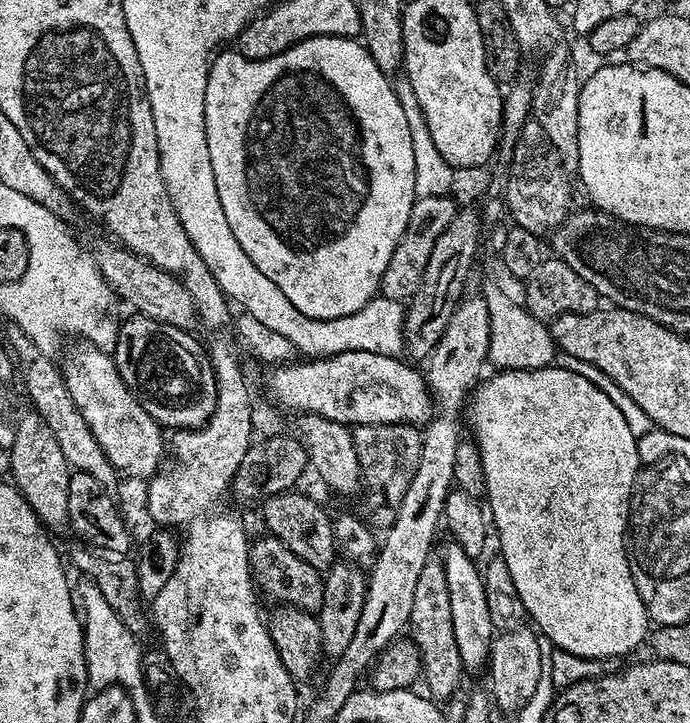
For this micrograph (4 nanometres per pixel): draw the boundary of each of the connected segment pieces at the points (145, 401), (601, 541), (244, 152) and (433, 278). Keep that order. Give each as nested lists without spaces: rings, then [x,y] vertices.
[[[139,314],[129,315],[128,321],[120,324],[120,332],[116,335],[116,351],[114,359],[116,369],[122,374],[122,378],[126,382],[128,389],[138,398],[140,405],[146,410],[146,414],[150,414],[150,418],[154,418],[160,425],[168,430],[179,430],[182,428],[201,428],[204,423],[214,414],[216,409],[216,376],[212,372],[212,363],[208,360],[208,353],[203,343],[199,344],[191,335],[191,331],[175,328],[169,324],[158,322],[149,316],[141,316]]]
[[[549,366],[546,368],[535,368],[534,370],[514,370],[513,368],[507,370],[496,370],[491,373],[493,376],[486,380],[481,379],[472,389],[471,395],[467,399],[466,403],[466,424],[472,427],[474,435],[474,441],[477,447],[480,448],[482,458],[482,470],[485,471],[485,490],[486,490],[486,508],[490,513],[491,523],[494,525],[494,536],[500,539],[500,552],[499,555],[506,562],[506,566],[510,570],[510,578],[514,578],[514,587],[518,590],[518,598],[522,598],[522,606],[525,607],[527,612],[527,619],[531,621],[533,625],[542,633],[544,631],[543,639],[549,640],[550,645],[555,646],[562,651],[569,651],[570,654],[578,654],[582,658],[594,658],[595,660],[602,660],[610,655],[618,655],[627,657],[632,654],[635,647],[639,643],[646,640],[646,637],[650,632],[650,621],[646,609],[644,609],[644,603],[642,598],[638,594],[638,586],[634,586],[634,578],[632,577],[632,562],[630,559],[630,548],[626,543],[626,537],[630,532],[630,525],[628,522],[628,510],[632,502],[632,488],[636,484],[636,474],[640,471],[642,465],[638,458],[638,446],[636,441],[638,437],[634,434],[630,434],[630,426],[626,426],[626,418],[622,418],[622,413],[618,411],[618,406],[614,406],[614,402],[610,402],[610,398],[606,398],[606,394],[598,388],[598,386],[592,384],[590,381],[583,377],[582,374],[572,373],[570,370],[562,369],[557,366]]]
[[[315,36],[298,42],[284,52],[274,54],[265,60],[251,60],[235,50],[223,52],[221,51],[208,65],[204,121],[206,122],[206,146],[210,150],[210,166],[214,166],[214,182],[218,186],[218,198],[222,202],[223,212],[226,213],[226,222],[230,222],[230,230],[234,234],[234,238],[238,238],[238,246],[242,246],[242,250],[246,250],[246,258],[250,258],[250,262],[254,262],[254,266],[258,266],[258,270],[262,270],[262,274],[266,274],[266,278],[270,278],[270,282],[274,282],[274,286],[278,286],[278,290],[282,290],[282,294],[286,294],[286,298],[290,298],[290,306],[294,306],[294,310],[319,320],[342,318],[362,310],[362,306],[366,306],[366,302],[374,299],[380,291],[380,279],[386,266],[390,263],[390,254],[394,254],[402,234],[408,229],[410,210],[417,197],[414,190],[414,146],[410,142],[410,126],[406,126],[406,114],[402,110],[402,102],[398,102],[396,97],[393,81],[385,76],[382,70],[378,70],[374,58],[370,58],[370,54],[364,49],[363,43],[359,39],[347,36]]]
[[[457,211],[454,222],[438,234],[438,242],[434,242],[434,250],[430,250],[430,262],[426,262],[426,274],[422,274],[422,282],[412,299],[407,301],[404,314],[404,352],[412,355],[413,361],[427,361],[456,305],[465,295],[464,283],[468,280],[468,271],[476,260],[480,250],[480,232],[482,233],[481,217],[474,211]]]

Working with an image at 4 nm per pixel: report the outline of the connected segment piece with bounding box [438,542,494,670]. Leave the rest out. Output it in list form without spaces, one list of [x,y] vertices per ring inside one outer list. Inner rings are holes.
[[[448,542],[448,545],[438,553],[438,559],[446,570],[446,590],[450,592],[450,622],[454,622],[454,638],[458,641],[458,654],[465,669],[483,669],[488,663],[488,655],[492,649],[494,629],[490,611],[486,607],[486,590],[481,569],[477,561],[468,556],[466,550],[462,550],[462,546],[458,546],[455,542]]]

